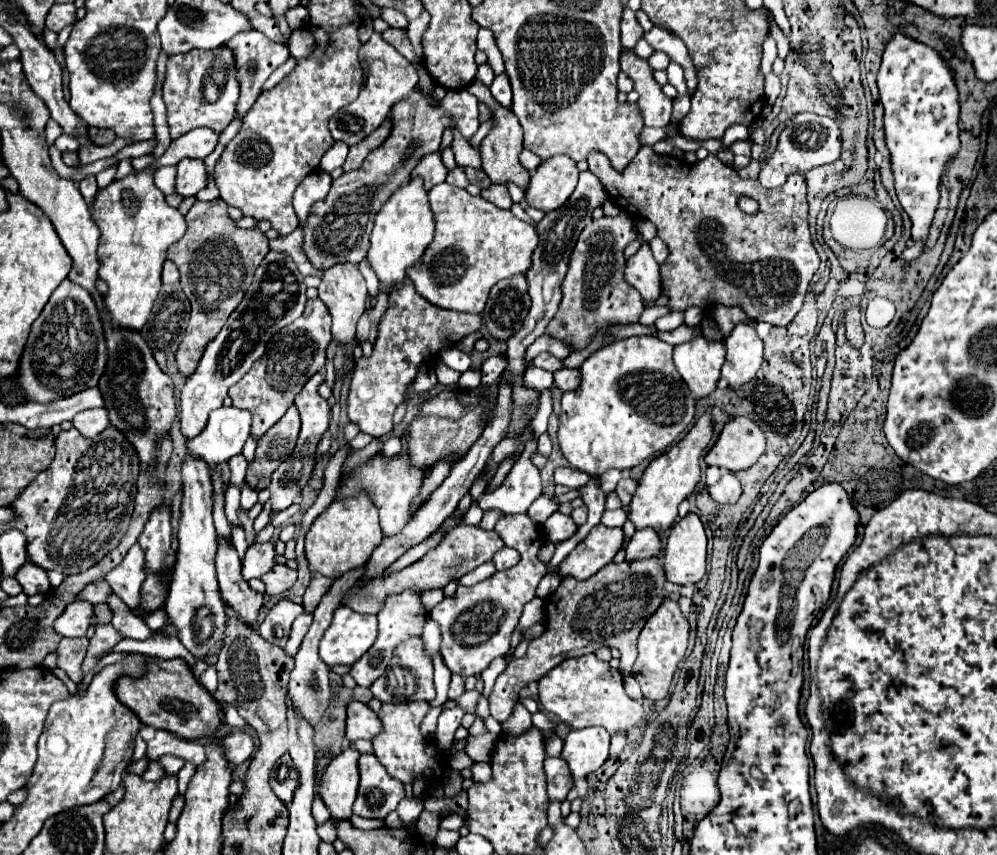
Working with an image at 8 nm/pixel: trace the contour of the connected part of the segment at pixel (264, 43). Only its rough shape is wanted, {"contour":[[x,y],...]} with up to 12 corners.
{"contour":[[260,32],[236,34],[240,102],[246,116],[266,78],[290,58]]}

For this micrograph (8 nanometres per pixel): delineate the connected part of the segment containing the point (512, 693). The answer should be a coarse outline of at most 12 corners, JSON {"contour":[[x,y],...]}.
{"contour":[[658,558],[566,576],[544,602],[546,630],[496,678],[490,714],[568,658],[620,650],[664,600]]}

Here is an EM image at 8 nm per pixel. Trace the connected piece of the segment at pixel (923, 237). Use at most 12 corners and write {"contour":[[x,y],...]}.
{"contour":[[898,32],[876,76],[896,196],[924,252],[960,102],[940,52]]}

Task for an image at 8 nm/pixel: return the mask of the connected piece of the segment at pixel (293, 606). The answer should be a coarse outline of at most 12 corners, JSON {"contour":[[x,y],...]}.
{"contour":[[282,598],[258,632],[264,640],[284,648],[288,632],[302,604]]}

